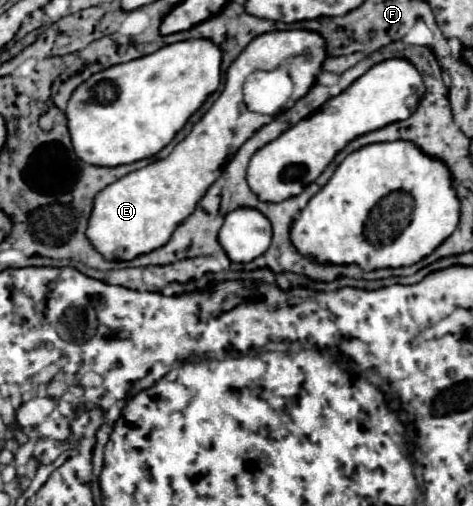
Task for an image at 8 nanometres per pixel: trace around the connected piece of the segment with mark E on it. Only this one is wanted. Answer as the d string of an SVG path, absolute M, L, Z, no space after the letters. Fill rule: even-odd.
M305 29L299 31L273 31L255 37L245 51L231 63L225 77L225 89L213 107L195 123L191 133L175 145L167 159L153 161L151 165L133 171L115 183L107 185L95 197L93 213L87 227L87 239L107 261L131 261L137 255L151 253L157 247L163 247L171 233L195 211L197 203L203 199L203 193L217 181L225 163L233 159L239 147L253 137L263 125L273 121L273 115L259 115L245 107L243 101L243 83L253 71L273 71L281 61L293 57L291 79L293 79L293 97L287 107L291 109L295 101L305 97L315 85L327 49L323 49L323 37ZM309 47L313 53L311 61L303 61L301 53Z

